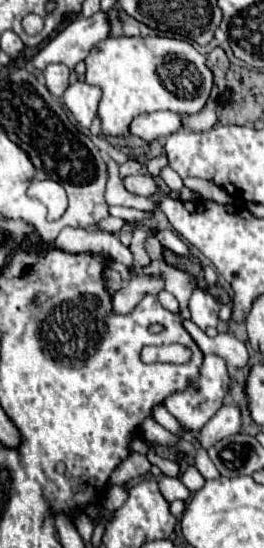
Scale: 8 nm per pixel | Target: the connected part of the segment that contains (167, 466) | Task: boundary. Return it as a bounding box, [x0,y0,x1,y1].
[146,447,180,477]

